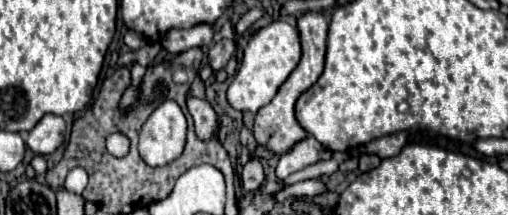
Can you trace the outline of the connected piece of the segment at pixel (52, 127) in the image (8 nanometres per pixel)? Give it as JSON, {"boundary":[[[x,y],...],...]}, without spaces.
{"boundary":[[[46,114],[36,126],[34,130],[30,130],[30,138],[28,138],[28,148],[38,154],[38,156],[46,156],[56,152],[66,140],[66,122],[62,116],[54,116],[54,114]]]}

